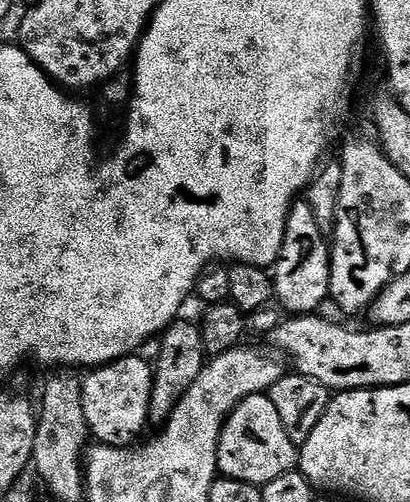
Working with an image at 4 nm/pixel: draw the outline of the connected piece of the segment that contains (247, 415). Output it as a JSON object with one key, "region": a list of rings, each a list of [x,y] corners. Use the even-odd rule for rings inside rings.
{"region":[[[264,395],[248,396],[225,421],[221,444],[217,448],[217,467],[222,477],[264,486],[284,472],[294,471],[298,464],[298,445],[287,438],[279,410],[275,410],[275,402]]]}

